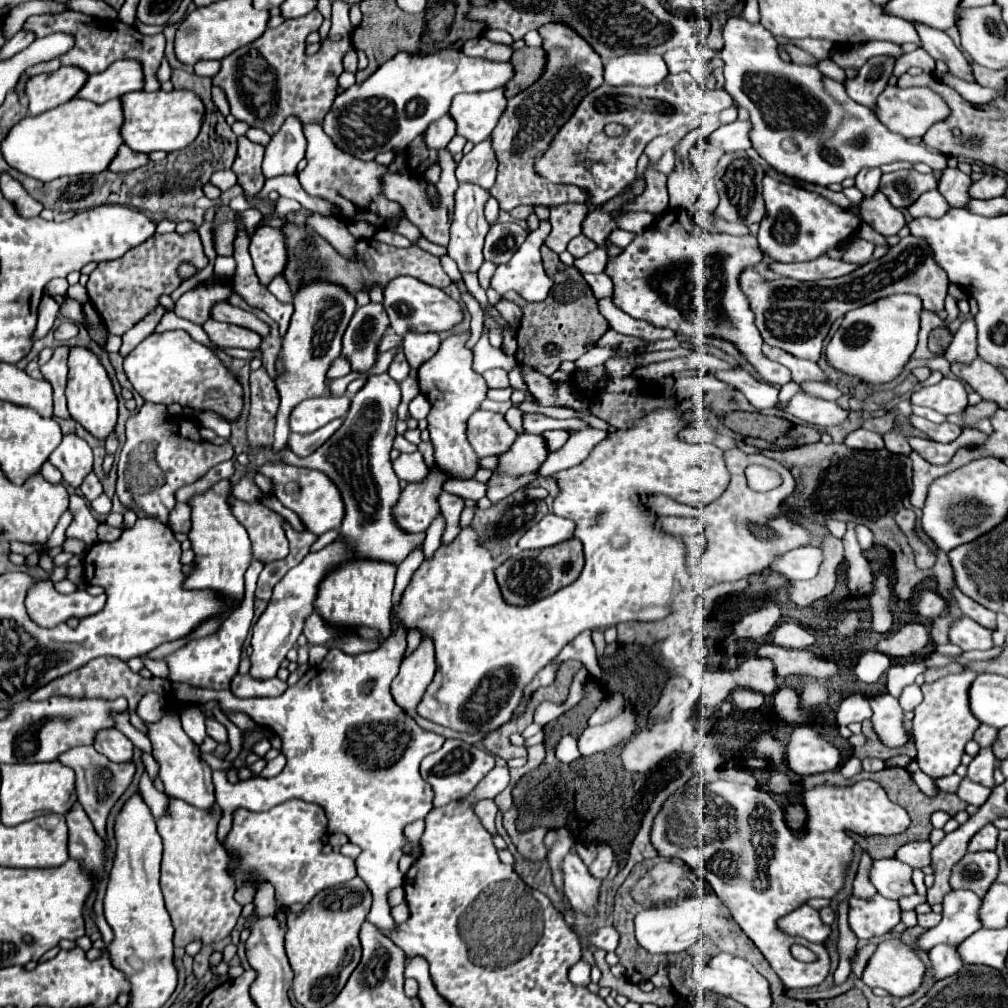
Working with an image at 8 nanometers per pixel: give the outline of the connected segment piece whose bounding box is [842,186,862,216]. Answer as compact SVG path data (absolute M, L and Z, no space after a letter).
M844 188L842 190L844 194L846 194L846 198L852 202L852 206L850 206L850 212L854 212L856 216L860 216L860 202L862 202L862 192L858 190L858 188Z

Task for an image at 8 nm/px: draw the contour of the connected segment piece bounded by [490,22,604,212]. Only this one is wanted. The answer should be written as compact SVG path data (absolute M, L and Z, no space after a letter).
M548 22L538 28L542 48L546 50L546 66L534 86L518 92L508 100L498 126L492 132L494 152L498 156L498 176L490 188L498 200L500 210L510 212L516 206L560 206L560 204L588 204L590 194L584 188L570 184L554 184L534 172L536 160L550 148L558 130L570 120L586 94L602 86L602 58L590 44L566 22Z

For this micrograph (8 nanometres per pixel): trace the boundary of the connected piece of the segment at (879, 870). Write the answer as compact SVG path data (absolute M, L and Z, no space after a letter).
M882 858L882 860L872 860L868 878L882 894L884 898L898 900L902 896L914 894L914 884L912 884L912 868L896 858Z

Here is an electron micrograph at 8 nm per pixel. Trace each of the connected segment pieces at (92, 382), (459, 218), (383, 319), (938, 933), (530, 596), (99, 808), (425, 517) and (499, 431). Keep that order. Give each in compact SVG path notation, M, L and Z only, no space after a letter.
M70 348L70 358L68 358L68 386L66 386L66 400L68 400L68 412L70 416L80 422L94 438L106 440L118 420L118 400L112 390L112 382L102 368L100 360L86 348Z
M460 182L456 194L456 210L454 210L454 222L450 228L450 244L448 244L448 256L458 264L460 272L476 272L484 260L482 256L482 244L484 244L484 236L486 230L490 228L490 224L484 218L484 206L490 198L490 192L486 192L486 188L472 184L472 182Z
M380 302L360 306L342 338L342 356L354 372L368 372L378 358L378 342L388 330L388 316Z
M952 890L942 902L942 920L938 926L918 936L916 946L922 952L930 952L938 944L960 946L970 934L982 928L978 922L980 898L970 890Z
M572 538L568 542L562 542L558 546L542 548L542 550L524 550L508 558L504 564L496 568L496 580L502 590L502 596L506 604L510 606L528 606L532 602L538 602L560 588L574 582L584 566L584 554L580 540Z
M76 746L66 750L64 754L58 756L58 760L72 768L76 774L76 794L78 794L78 802L84 806L86 814L90 816L90 820L94 822L94 828L100 832L100 836L106 836L104 826L106 826L106 818L110 808L114 806L114 802L124 794L124 790L128 788L132 776L134 776L134 764L132 762L110 762L104 754L96 752L94 746Z
M438 468L430 470L428 478L420 484L408 484L396 506L394 506L394 520L396 526L408 534L424 532L430 522L436 518L438 512L438 494L442 492L442 482L446 480L446 474L442 474Z
M478 410L468 418L466 434L470 446L480 458L504 454L516 440L514 430L506 424L504 416L486 410Z

